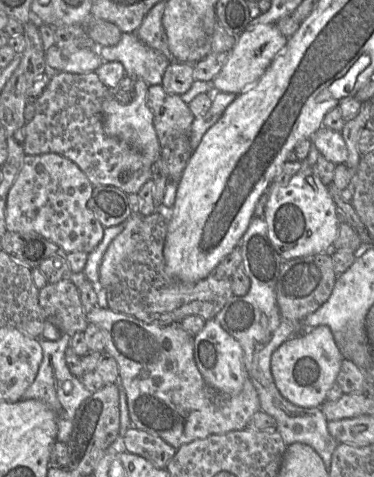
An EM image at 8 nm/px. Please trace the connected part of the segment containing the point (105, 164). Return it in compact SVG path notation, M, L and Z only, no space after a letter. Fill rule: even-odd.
M96 71L82 74L52 72L42 94L35 99L35 115L25 127L24 152L26 155L59 154L74 162L93 186L115 186L126 193L138 193L152 176L152 164L136 149L117 138L107 135L103 126L102 103L110 90L100 81Z

